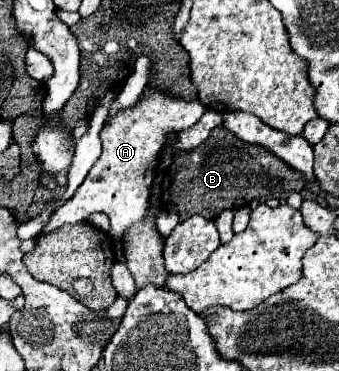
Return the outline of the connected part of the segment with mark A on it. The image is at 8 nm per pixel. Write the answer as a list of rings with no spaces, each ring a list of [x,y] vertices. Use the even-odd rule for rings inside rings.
[[[145,87],[135,105],[119,109],[113,117],[105,121],[99,133],[103,141],[101,157],[97,159],[85,181],[79,185],[75,195],[51,215],[51,221],[45,225],[39,237],[63,227],[65,223],[81,223],[93,213],[105,213],[111,219],[111,237],[123,235],[123,231],[141,221],[149,209],[151,183],[167,139],[173,133],[193,127],[205,113],[205,109],[207,107],[197,99],[185,101],[167,95],[165,91],[153,91],[153,87]]]

